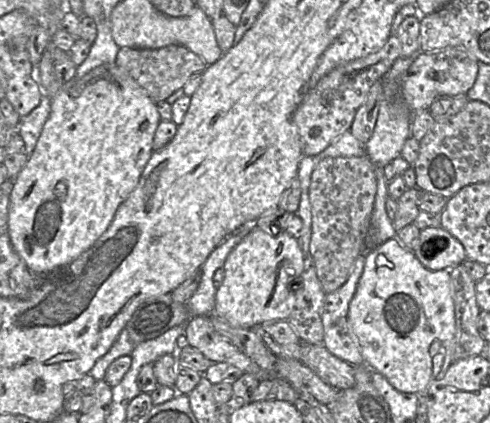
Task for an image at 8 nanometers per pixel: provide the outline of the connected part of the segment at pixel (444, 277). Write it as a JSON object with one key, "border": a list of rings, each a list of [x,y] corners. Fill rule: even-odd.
{"border":[[[397,238],[374,246],[365,253],[365,266],[349,303],[348,323],[356,336],[364,363],[381,373],[398,391],[424,394],[428,386],[442,378],[453,362],[455,347],[455,307],[449,270],[431,271]]]}

